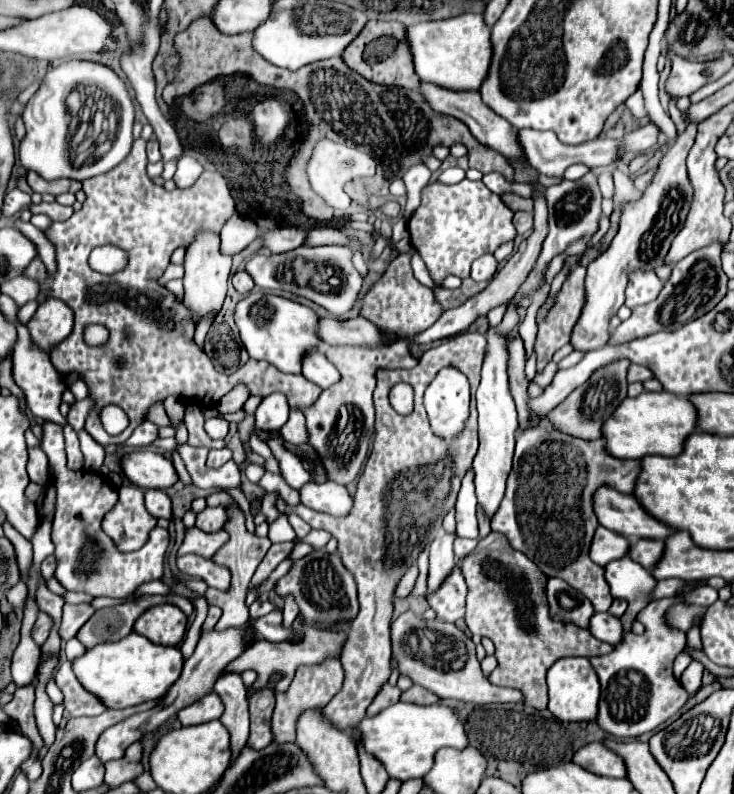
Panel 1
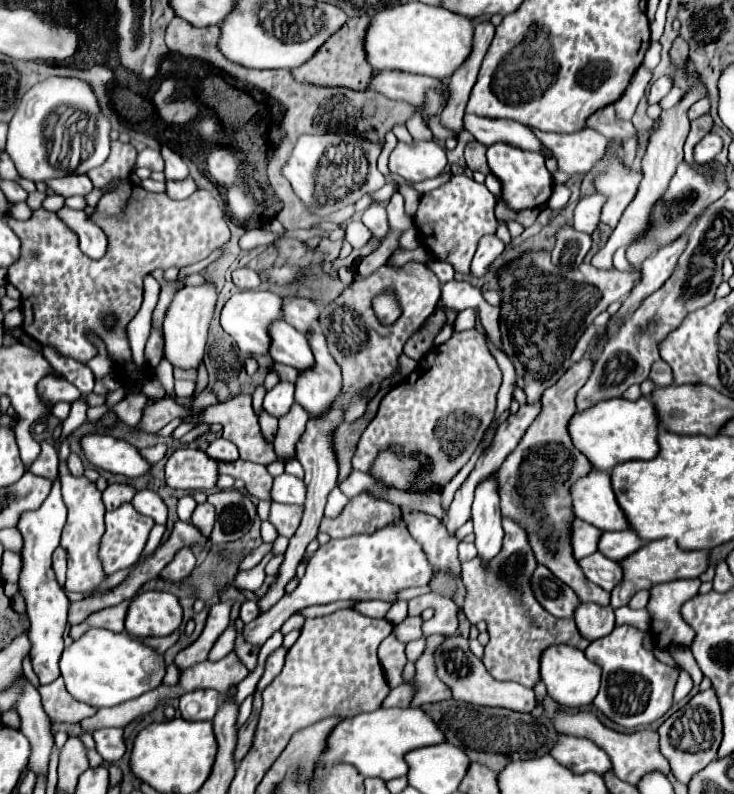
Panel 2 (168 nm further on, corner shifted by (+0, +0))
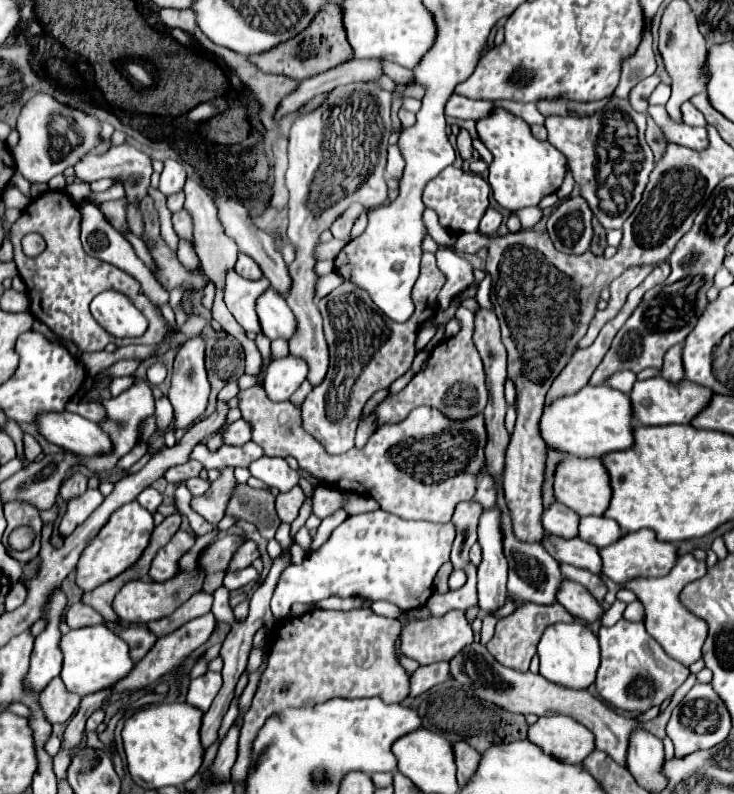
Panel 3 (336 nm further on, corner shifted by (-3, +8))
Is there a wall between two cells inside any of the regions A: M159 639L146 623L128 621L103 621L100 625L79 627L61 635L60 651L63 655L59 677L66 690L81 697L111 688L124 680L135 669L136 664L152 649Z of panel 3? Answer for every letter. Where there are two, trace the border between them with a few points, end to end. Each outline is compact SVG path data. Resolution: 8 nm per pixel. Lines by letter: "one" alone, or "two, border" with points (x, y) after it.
A: two, border (100, 624), (104, 624), (112, 629), (126, 642), (130, 657), (135, 664)

